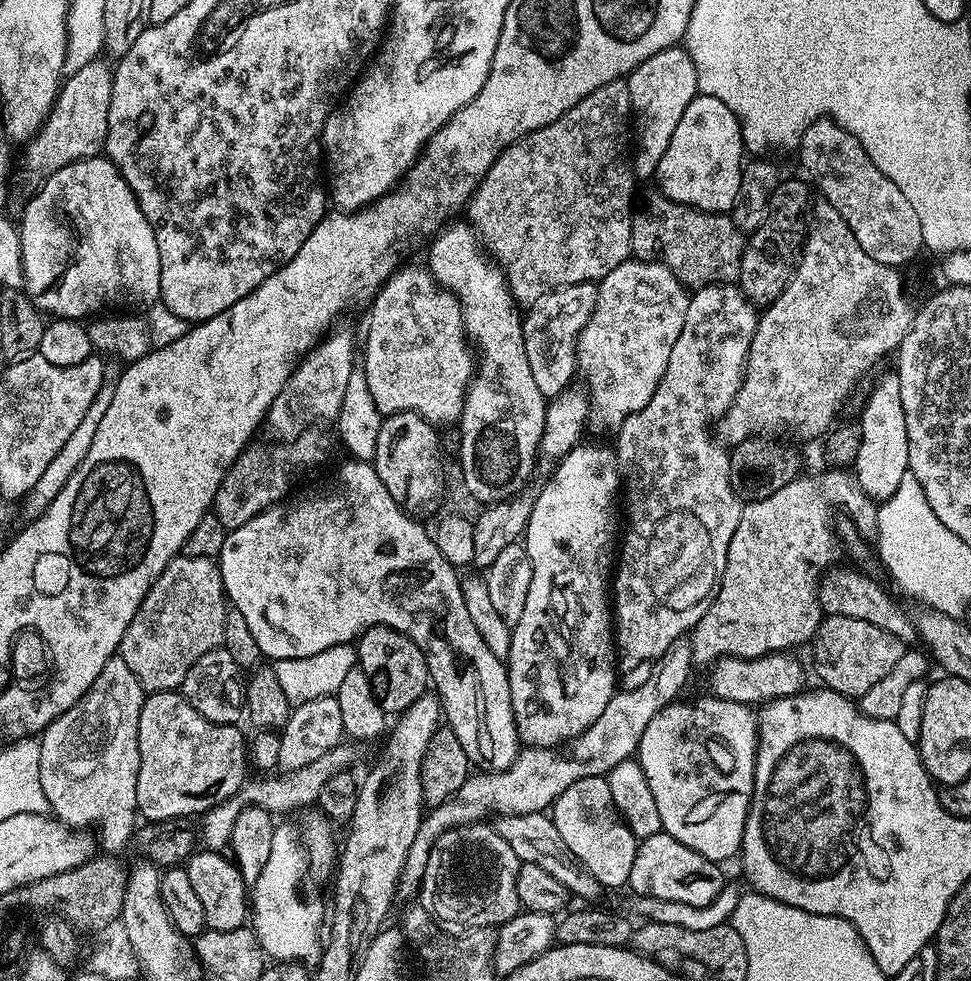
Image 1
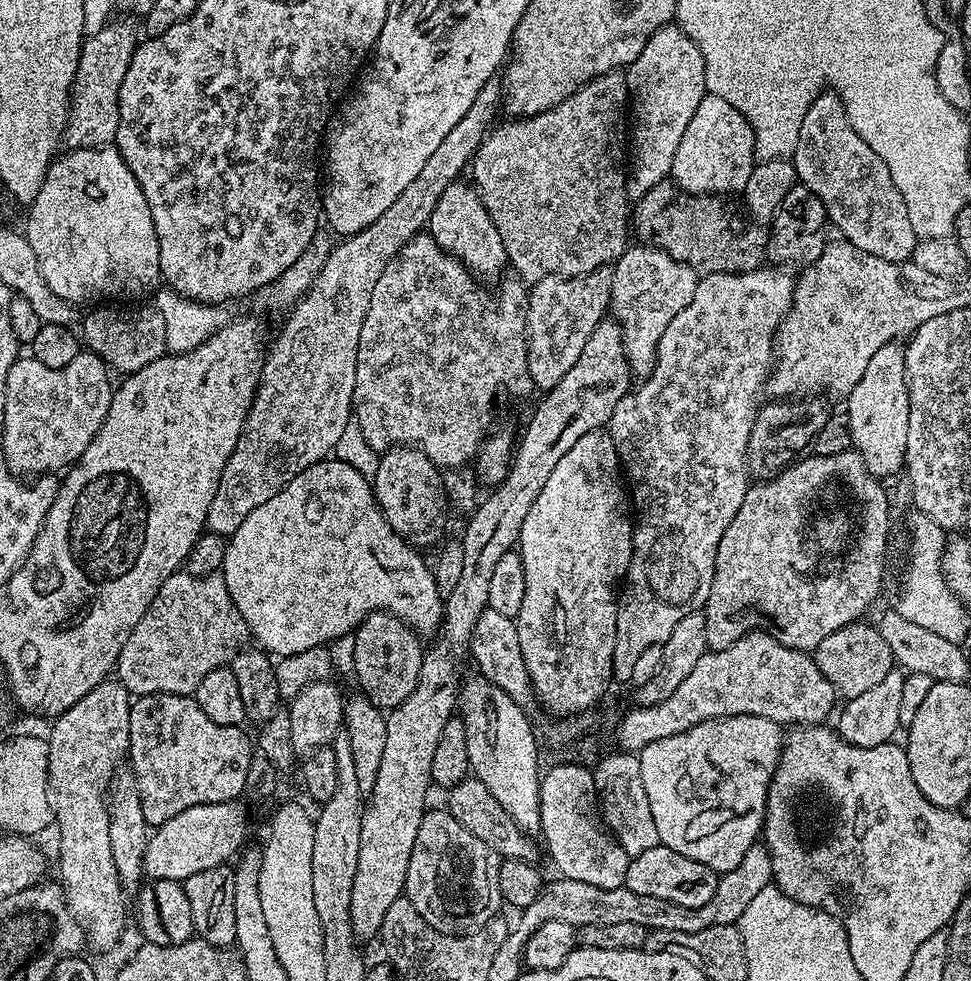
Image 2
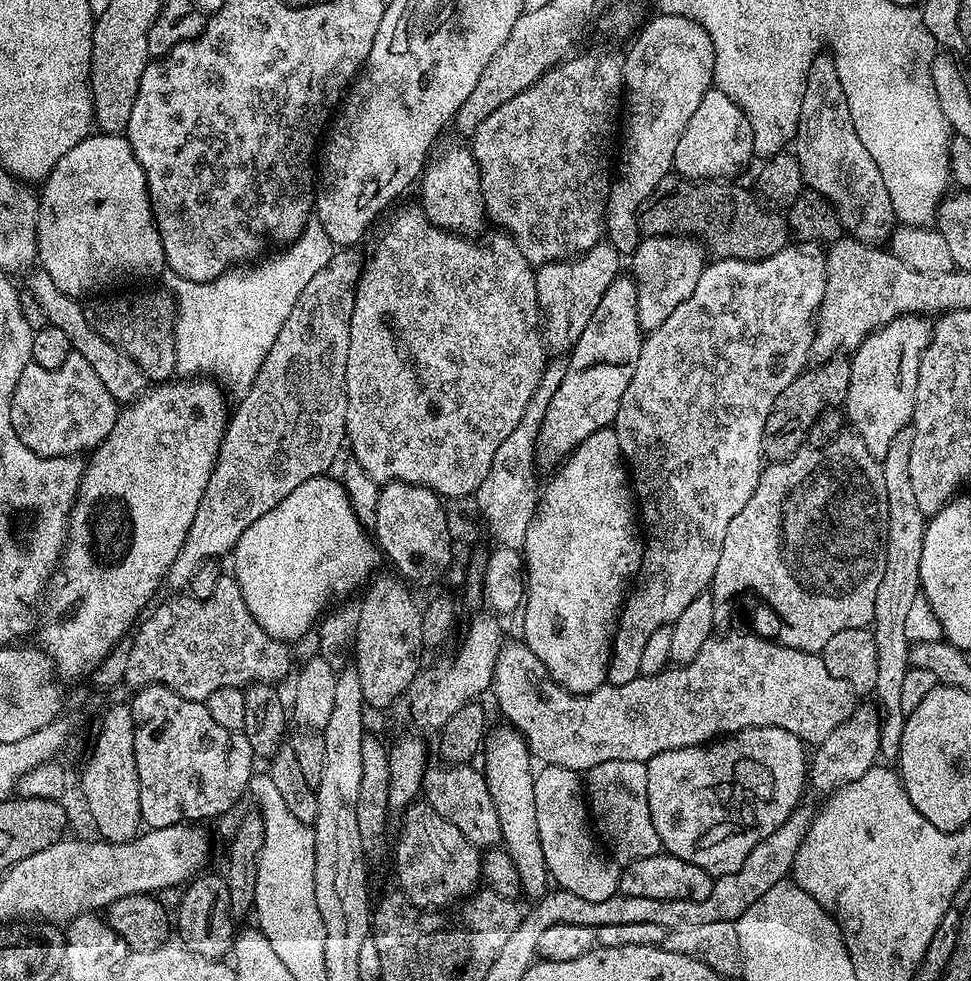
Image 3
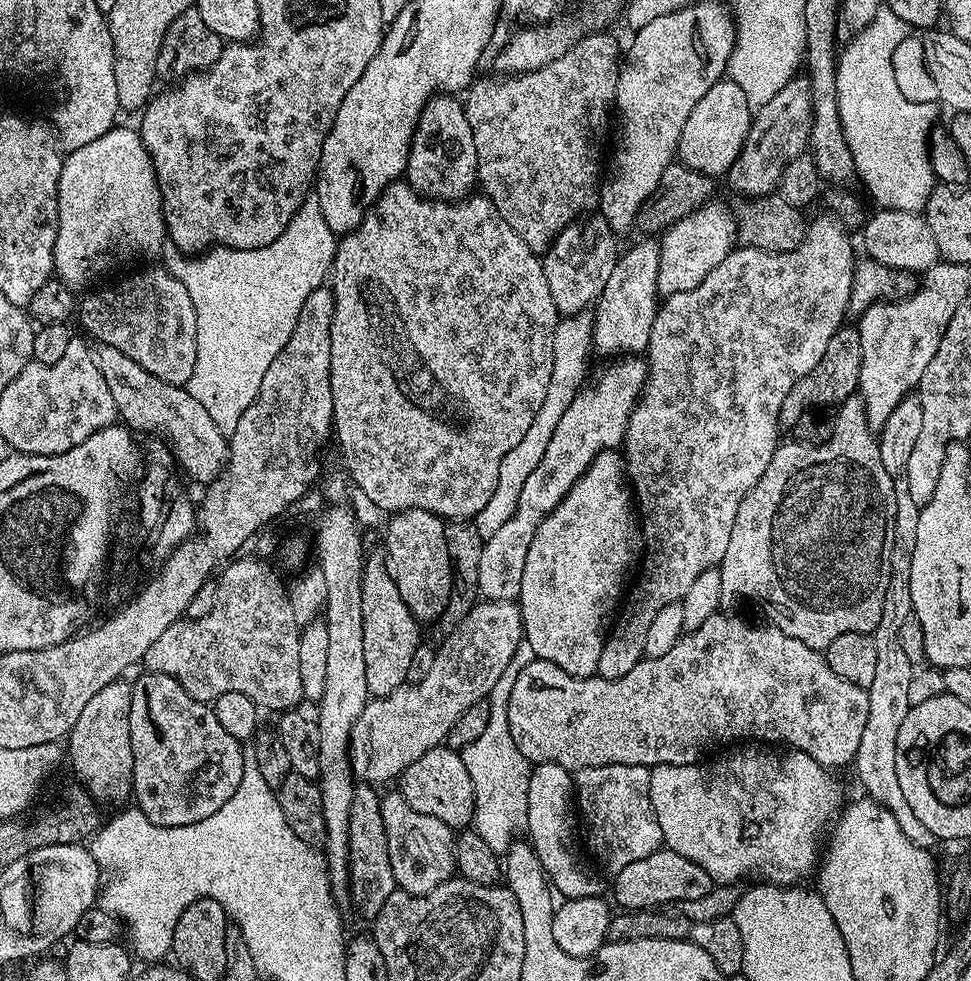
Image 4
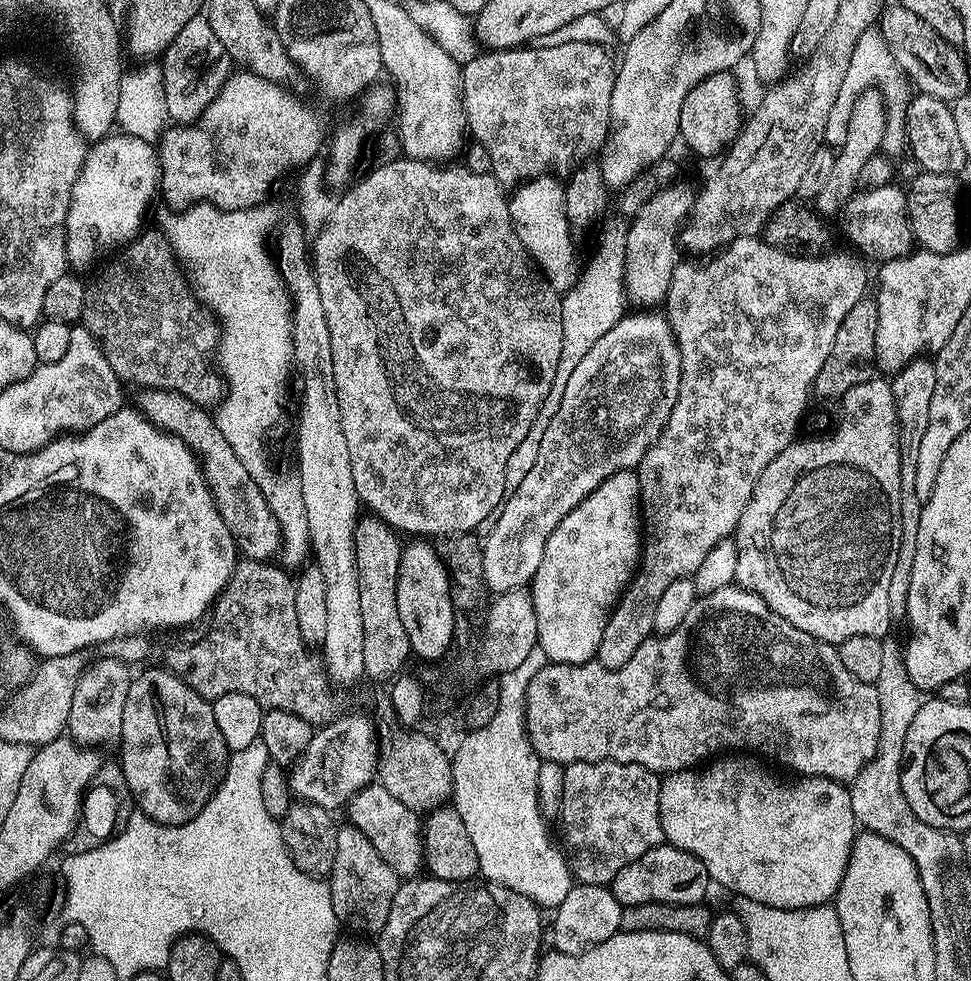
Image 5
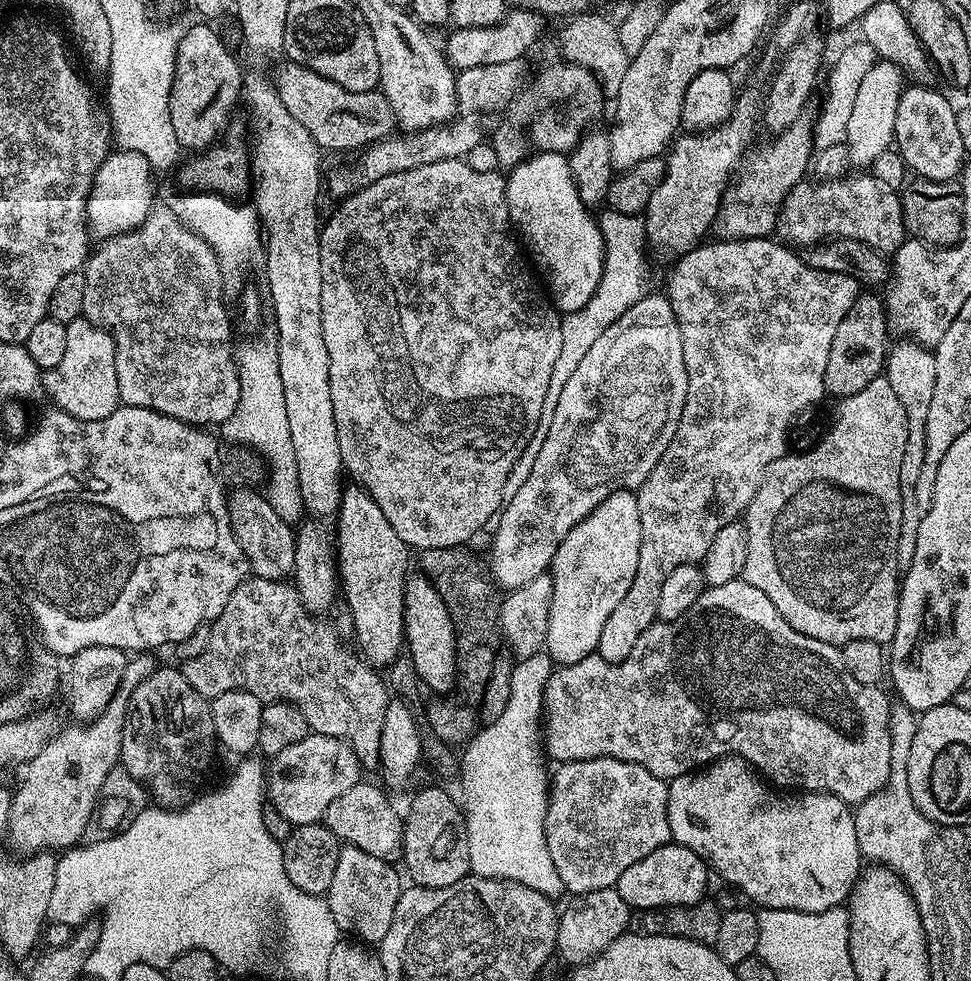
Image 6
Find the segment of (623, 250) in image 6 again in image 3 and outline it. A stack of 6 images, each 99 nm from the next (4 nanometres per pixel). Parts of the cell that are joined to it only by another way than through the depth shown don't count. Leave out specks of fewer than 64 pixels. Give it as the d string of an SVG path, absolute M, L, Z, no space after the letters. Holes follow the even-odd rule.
M556 358L556 361L549 363L542 374L542 382L538 382L538 390L534 390L533 397L526 404L525 413L521 421L515 426L513 433L498 446L494 459L490 462L490 471L482 480L482 485L474 493L475 507L479 515L486 520L491 534L497 539L501 546L516 551L523 551L525 544L526 530L536 512L536 505L539 503L539 489L536 488L536 440L541 424L546 416L546 408L562 386L564 377L565 361Z

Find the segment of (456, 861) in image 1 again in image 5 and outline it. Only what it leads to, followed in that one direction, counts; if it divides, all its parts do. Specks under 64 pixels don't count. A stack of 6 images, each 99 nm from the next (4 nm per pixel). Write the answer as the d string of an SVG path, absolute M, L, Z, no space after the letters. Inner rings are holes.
M378 782L368 784L358 795L352 797L347 805L349 821L367 837L382 855L383 861L396 872L401 879L413 879L423 869L424 843L421 836L422 820L419 813L410 810L394 797L394 794Z

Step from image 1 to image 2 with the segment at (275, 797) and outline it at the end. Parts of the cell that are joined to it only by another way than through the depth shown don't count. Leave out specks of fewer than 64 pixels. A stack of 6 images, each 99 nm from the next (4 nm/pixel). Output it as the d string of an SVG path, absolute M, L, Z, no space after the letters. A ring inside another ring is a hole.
M239 799L190 806L182 814L174 814L149 835L144 851L144 874L152 880L179 880L190 878L202 870L219 864L228 864L245 847L244 834L248 830L248 812Z

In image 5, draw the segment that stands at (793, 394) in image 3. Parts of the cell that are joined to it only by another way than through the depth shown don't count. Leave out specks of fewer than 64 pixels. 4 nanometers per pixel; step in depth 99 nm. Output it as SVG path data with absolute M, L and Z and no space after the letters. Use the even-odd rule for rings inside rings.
M865 298L858 301L842 318L842 326L838 326L838 334L834 337L834 346L822 362L822 370L818 370L818 378L814 385L815 395L828 402L839 401L854 386L873 379L876 368L876 323L878 310L875 299Z

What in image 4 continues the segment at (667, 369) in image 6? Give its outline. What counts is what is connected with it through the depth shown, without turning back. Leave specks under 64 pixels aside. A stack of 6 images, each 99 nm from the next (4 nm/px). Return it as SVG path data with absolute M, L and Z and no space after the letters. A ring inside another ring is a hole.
M629 354L605 364L608 365L597 374L596 381L593 384L592 381L585 383L573 401L566 406L565 413L550 437L545 454L539 459L535 470L530 473L526 484L522 486L516 513L499 527L492 538L485 540L482 559L478 561L478 586L483 599L515 601L519 597L522 590L522 570L526 570L526 554L530 554L530 542L534 542L534 534L538 530L542 514L556 509L558 502L562 502L562 498L574 486L574 482L582 478L582 474L598 454L619 449L623 445L630 414L644 391L644 383L648 380L648 362L643 355Z

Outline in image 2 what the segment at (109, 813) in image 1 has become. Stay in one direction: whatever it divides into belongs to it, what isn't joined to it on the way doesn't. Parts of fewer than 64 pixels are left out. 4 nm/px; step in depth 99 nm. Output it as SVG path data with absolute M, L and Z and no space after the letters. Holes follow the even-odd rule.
M109 678L94 690L90 690L90 694L86 694L86 698L82 698L74 706L70 706L70 710L66 710L60 716L55 717L51 721L52 733L47 733L46 736L49 746L48 790L51 795L51 803L54 805L54 824L56 828L60 827L60 877L58 877L58 880L63 887L68 909L72 911L72 915L82 926L87 947L89 949L97 948L100 952L114 947L119 942L120 935L124 932L124 899L126 899L126 893L124 887L120 884L120 876L114 866L114 854L110 850L110 818L108 817L108 801L106 797L112 783L112 777L117 775L118 769L121 767L121 765L119 766L120 759L123 761L128 755L128 743L130 742L130 730L128 727L130 726L132 702L133 697L124 689L123 684Z

